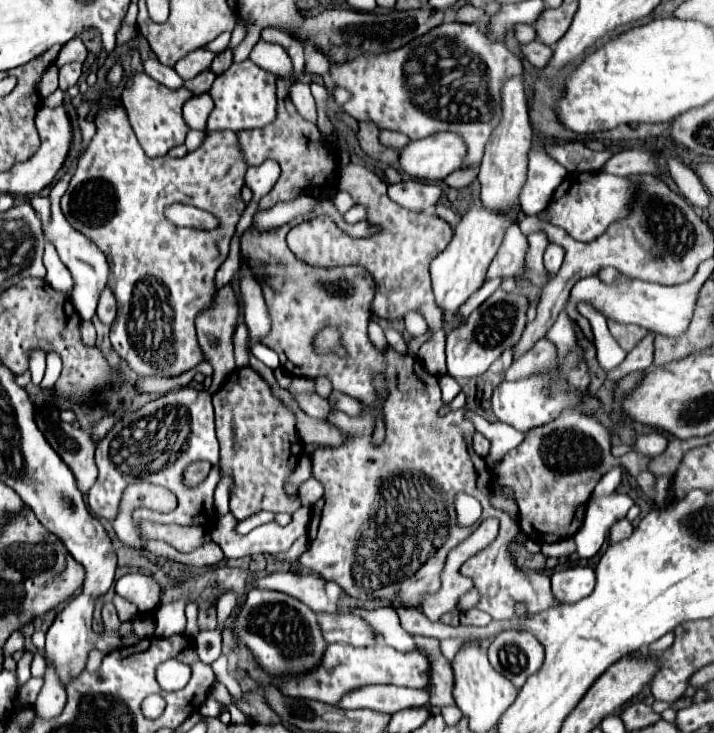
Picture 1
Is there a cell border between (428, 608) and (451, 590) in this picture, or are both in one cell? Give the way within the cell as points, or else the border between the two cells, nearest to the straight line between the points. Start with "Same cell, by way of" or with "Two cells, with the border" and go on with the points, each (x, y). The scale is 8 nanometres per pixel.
Same cell, by way of (444, 606)

